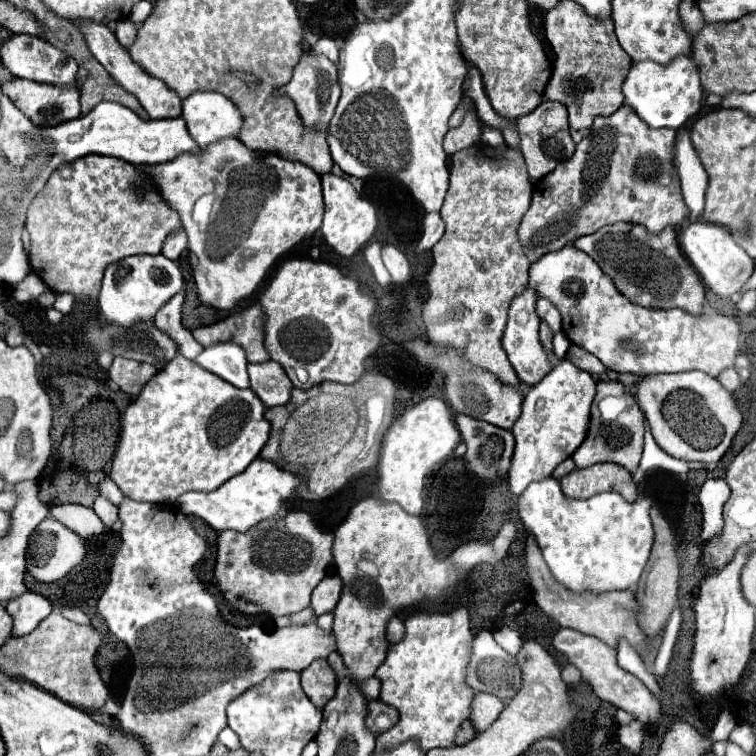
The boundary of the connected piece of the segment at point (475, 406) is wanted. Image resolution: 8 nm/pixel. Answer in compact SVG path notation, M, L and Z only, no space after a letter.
M416 341L412 353L420 363L434 367L446 375L444 395L456 413L464 413L464 415L488 421L502 429L512 429L512 425L520 417L520 407L524 399L520 391L516 391L514 387L506 387L504 383L498 383L494 375L490 375L488 371L478 371L474 365L466 363L464 359L458 359L458 355L438 355L438 347L430 347L428 341Z

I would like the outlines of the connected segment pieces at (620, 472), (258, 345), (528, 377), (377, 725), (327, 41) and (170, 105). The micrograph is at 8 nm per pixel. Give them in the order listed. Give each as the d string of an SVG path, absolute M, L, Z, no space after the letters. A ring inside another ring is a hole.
M598 463L586 469L574 469L560 479L562 491L570 499L588 499L596 493L616 489L618 483L620 493L626 495L628 501L636 501L638 489L630 471L626 471L622 465L616 463Z
M256 303L248 309L242 309L230 315L224 321L198 327L192 331L192 335L204 347L208 347L210 343L218 343L222 339L230 339L240 347L244 347L250 363L262 363L270 359L264 347L264 321L266 321L266 315L262 307ZM256 317L258 317L258 323L256 323Z
M526 285L524 291L512 299L510 311L508 311L508 325L506 325L504 339L502 339L502 345L508 353L508 359L510 359L512 367L516 369L518 377L526 385L540 383L554 369L554 361L552 361L550 353L544 349L544 345L540 343L540 337L538 337L540 317L536 313L536 299L538 299L538 293L530 285Z
M380 699L370 701L370 703L368 703L368 711L370 711L370 713L368 713L368 717L366 717L366 725L368 725L368 729L374 731L374 733L384 733L384 731L388 731L388 729L394 727L394 725L398 723L398 719L400 719L398 711L396 711L394 707L382 703Z
M322 37L322 39L316 43L314 51L324 53L330 61L338 63L338 45L336 45L336 41L334 41L334 39L330 39L330 37Z
M82 19L76 25L82 31L90 51L94 53L94 57L104 65L104 69L114 77L114 81L118 85L122 85L126 91L130 91L132 95L138 97L138 101L142 103L142 107L146 109L146 113L152 119L172 119L172 117L180 117L182 115L182 99L174 91L170 91L160 79L154 79L154 77L146 75L146 71L142 71L138 65L134 65L130 55L128 55L128 51L118 43L116 35L106 25L90 21L90 19Z

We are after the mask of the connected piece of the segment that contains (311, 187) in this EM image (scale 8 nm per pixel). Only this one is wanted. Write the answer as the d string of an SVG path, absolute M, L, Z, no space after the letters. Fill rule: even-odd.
M232 137L214 141L210 143L210 147L200 149L198 153L182 153L174 161L148 165L148 173L160 187L166 203L178 211L182 227L188 235L188 249L198 257L198 265L194 269L198 297L206 305L212 305L216 309L230 311L236 307L238 301L250 297L262 283L266 273L276 265L276 261L294 245L312 237L322 223L322 179L316 171L312 171L308 165L300 161L288 161L274 153L252 151ZM208 193L214 193L216 201L210 213L210 223L202 229L192 219L192 209L198 197Z

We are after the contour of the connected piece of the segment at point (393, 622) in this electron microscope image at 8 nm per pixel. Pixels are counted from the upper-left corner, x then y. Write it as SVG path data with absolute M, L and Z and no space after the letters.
M398 617L390 619L390 623L388 623L388 637L392 639L392 643L402 641L402 637L404 637L404 623L402 623L402 619L398 619Z

